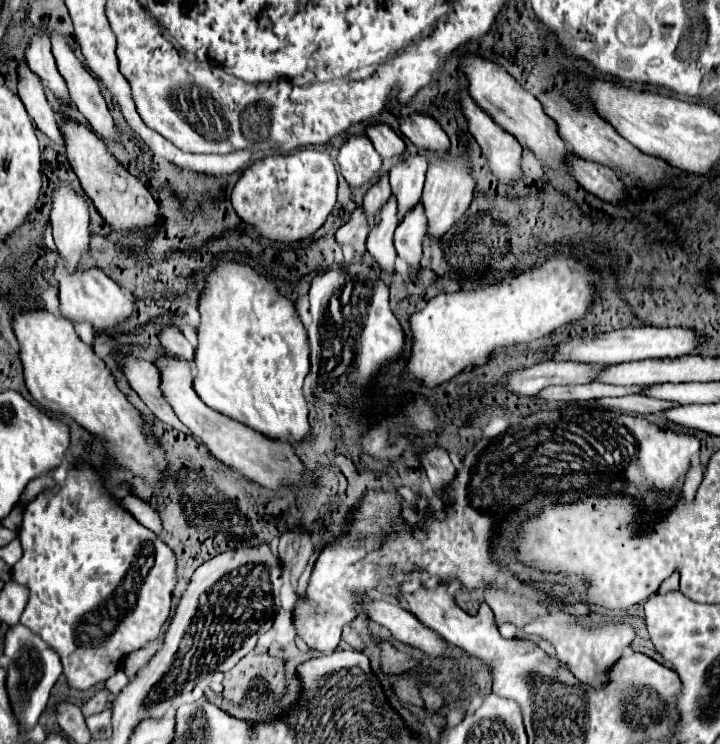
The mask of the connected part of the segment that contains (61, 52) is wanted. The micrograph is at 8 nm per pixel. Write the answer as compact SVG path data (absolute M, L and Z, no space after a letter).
M52 32L50 38L52 38L52 52L54 52L54 58L56 58L56 66L58 66L58 72L62 74L62 78L66 80L66 86L68 86L68 92L70 92L70 100L72 100L72 102L78 106L78 110L86 116L88 124L92 126L92 130L94 130L98 136L108 138L108 140L110 140L110 138L112 138L112 140L118 140L118 138L116 138L116 128L114 128L112 116L110 116L110 112L108 112L106 100L104 100L104 96L102 96L102 92L100 92L100 80L98 80L94 74L90 74L90 72L82 66L82 62L74 56L74 52L72 52L72 48L70 48L70 44L68 44L68 40L66 40L64 34Z

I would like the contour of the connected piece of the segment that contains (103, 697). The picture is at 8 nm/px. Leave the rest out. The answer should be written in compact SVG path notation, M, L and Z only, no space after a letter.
M102 688L82 706L82 712L84 712L84 716L90 716L96 712L102 712L106 706L108 706L108 690Z

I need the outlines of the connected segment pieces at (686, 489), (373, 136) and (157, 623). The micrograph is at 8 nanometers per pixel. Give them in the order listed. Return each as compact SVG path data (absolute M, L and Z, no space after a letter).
M693 462L686 474L686 479L682 487L682 493L686 501L694 499L698 486L703 478L703 468L699 462Z
M388 124L368 126L366 134L382 158L392 158L404 152L404 140Z
M78 462L74 464L68 474L66 474L66 480L64 482L56 482L54 488L38 494L26 508L24 508L23 519L20 530L20 543L22 550L24 550L24 556L22 560L12 568L12 578L24 586L30 588L30 600L22 612L22 618L20 618L20 624L24 624L26 628L30 628L32 632L40 634L42 640L46 640L56 652L58 656L62 658L62 666L64 666L64 676L68 678L68 684L72 688L78 688L78 690L88 690L96 684L102 684L106 682L118 668L120 668L120 662L126 654L142 648L146 642L150 640L156 640L158 634L162 632L162 626L164 622L168 620L170 616L170 608L172 608L172 590L176 586L176 558L172 554L172 550L148 528L144 528L122 504L120 500L114 500L108 492L102 490L104 488L104 480L102 476L92 468L92 464L88 462Z

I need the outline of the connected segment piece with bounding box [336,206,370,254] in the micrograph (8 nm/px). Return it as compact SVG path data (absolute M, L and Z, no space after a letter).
M358 206L358 208L352 212L350 220L336 232L336 240L338 240L340 244L350 244L350 246L354 246L356 252L364 254L364 252L366 252L364 242L366 242L368 232L370 232L368 218L366 218L362 206Z

